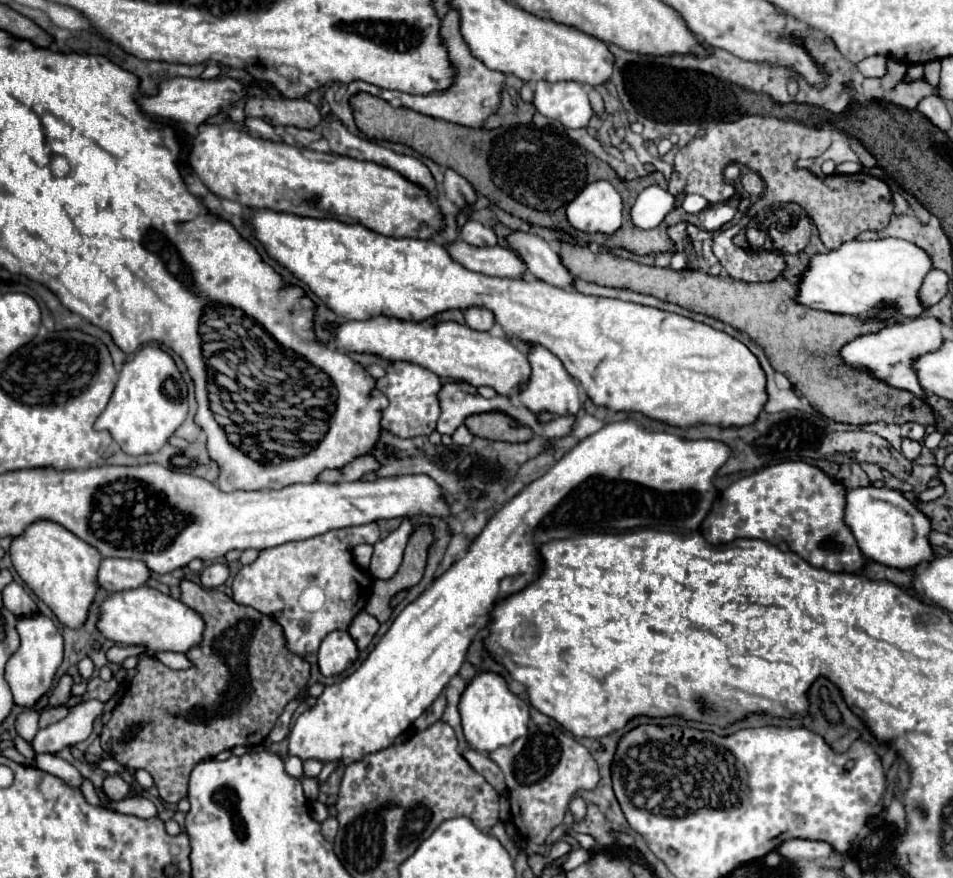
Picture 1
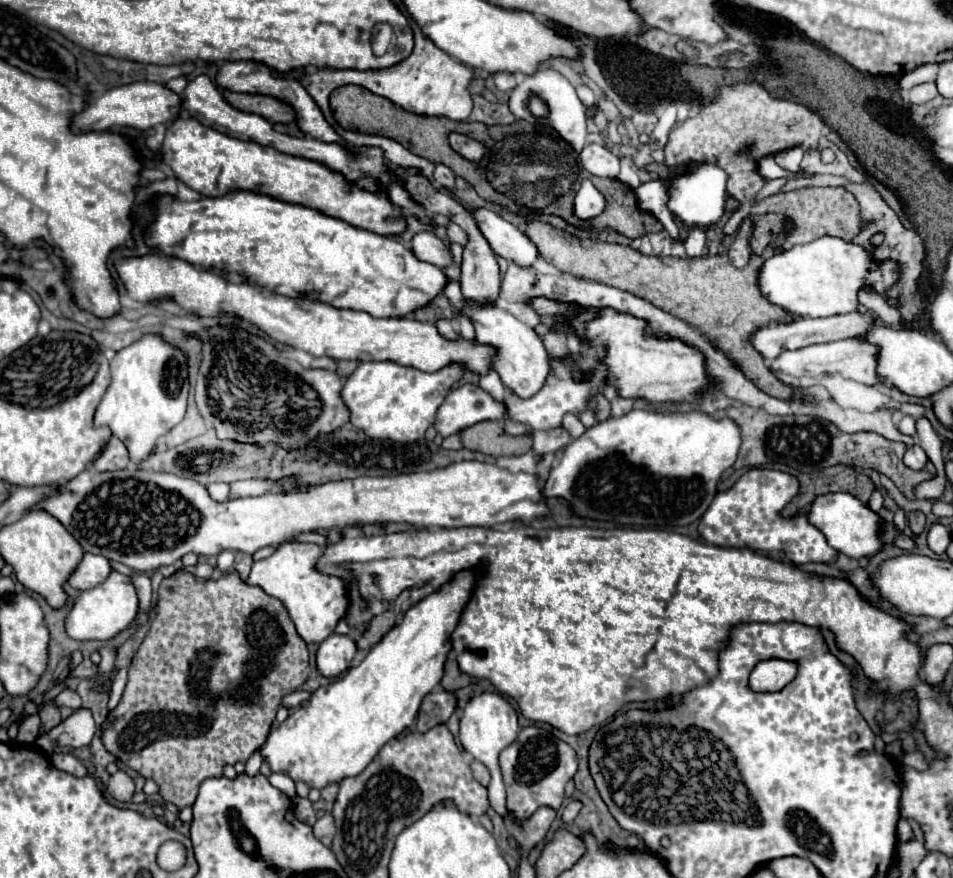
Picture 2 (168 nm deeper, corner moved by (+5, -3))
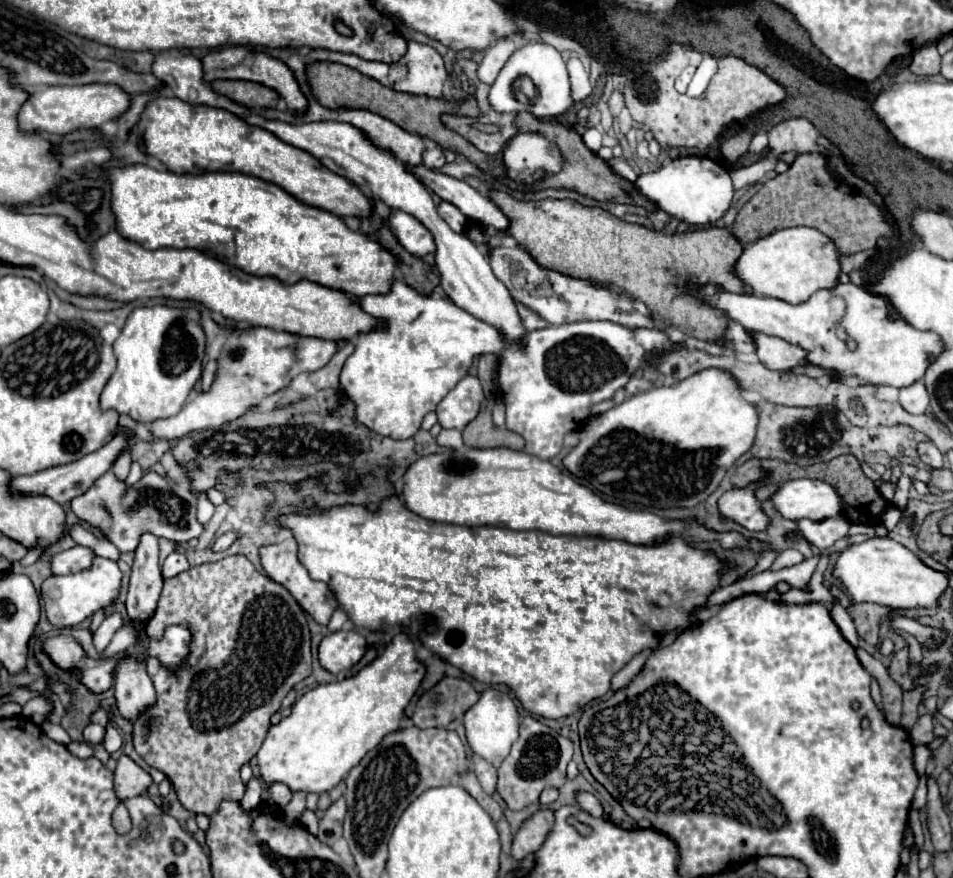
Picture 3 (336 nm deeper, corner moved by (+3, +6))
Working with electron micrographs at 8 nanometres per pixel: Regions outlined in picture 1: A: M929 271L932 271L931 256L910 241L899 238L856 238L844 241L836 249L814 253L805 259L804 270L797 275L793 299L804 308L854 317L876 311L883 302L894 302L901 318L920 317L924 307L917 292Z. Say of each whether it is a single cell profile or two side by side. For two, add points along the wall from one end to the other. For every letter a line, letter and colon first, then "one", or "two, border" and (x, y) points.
A: one

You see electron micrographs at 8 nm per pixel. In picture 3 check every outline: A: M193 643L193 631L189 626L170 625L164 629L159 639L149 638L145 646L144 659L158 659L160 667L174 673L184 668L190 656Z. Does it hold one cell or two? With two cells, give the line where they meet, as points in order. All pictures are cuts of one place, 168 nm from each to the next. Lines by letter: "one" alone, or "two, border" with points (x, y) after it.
A: one

